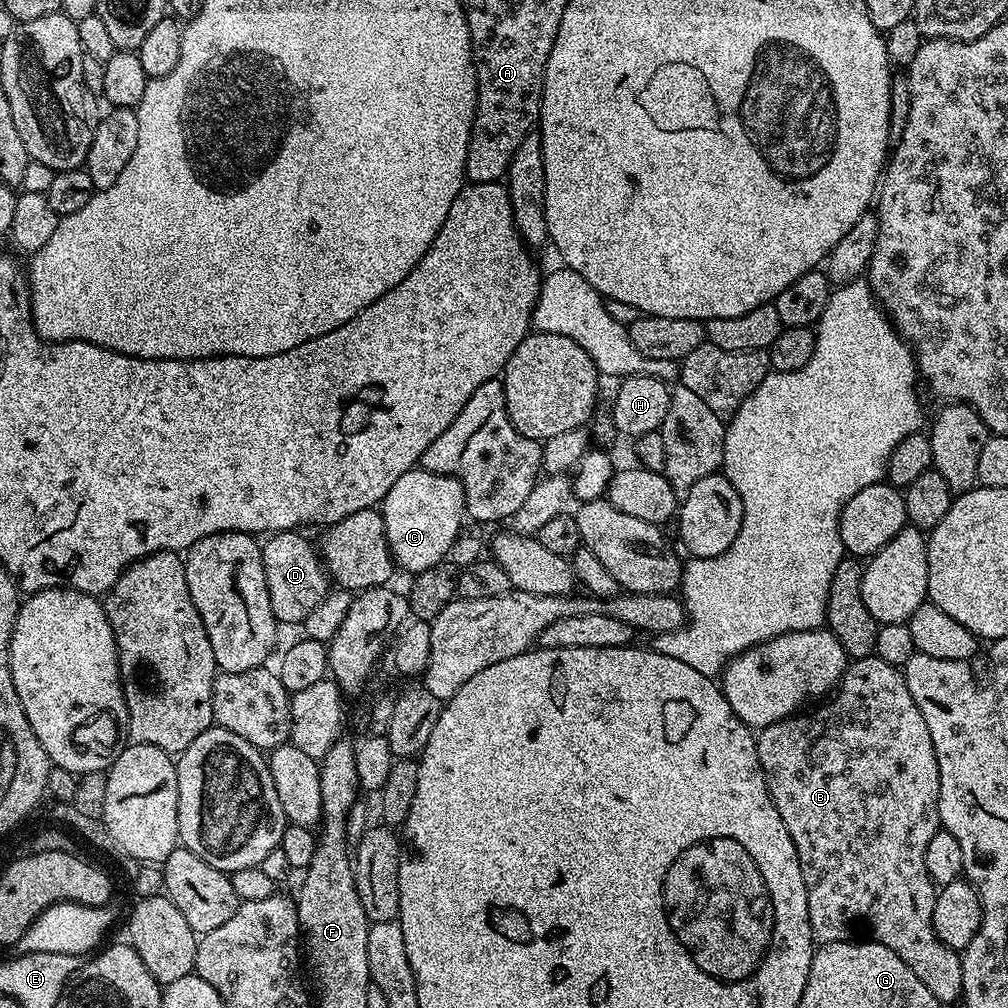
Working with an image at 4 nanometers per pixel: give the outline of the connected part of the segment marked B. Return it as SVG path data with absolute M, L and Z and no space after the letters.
M874 654L849 663L844 669L844 675L840 677L840 683L831 700L832 704L826 705L821 712L814 713L812 717L804 716L805 714L793 714L788 719L778 721L777 724L759 729L756 736L758 762L762 766L768 783L770 798L778 814L782 814L782 822L786 822L786 830L790 830L790 838L794 842L794 850L802 866L802 874L808 891L812 939L817 945L821 945L864 937L871 940L873 944L886 946L894 950L894 954L898 954L898 958L902 958L902 962L906 962L906 966L910 966L910 970L914 970L918 978L922 978L922 986L926 986L926 990L930 990L930 994L934 994L934 998L938 998L941 1005L948 1006L955 1000L957 1003L964 995L961 953L955 948L945 946L934 930L934 902L938 886L926 870L926 846L941 827L938 810L940 775L934 754L934 742L930 738L930 730L926 730L926 718L922 718L922 710L918 710L906 686L903 671L895 664L882 662L882 658Z

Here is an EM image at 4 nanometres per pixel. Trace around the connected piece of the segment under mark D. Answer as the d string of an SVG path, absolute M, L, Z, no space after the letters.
M289 530L287 532L274 532L267 537L268 541L263 541L260 553L262 554L262 566L266 570L266 590L270 590L270 606L274 610L277 621L281 625L284 624L296 624L296 626L303 625L306 614L310 614L310 610L314 610L314 606L318 606L318 602L322 602L322 598L326 598L326 594L330 590L330 577L325 569L323 559L318 551L315 543L311 544L306 537L303 536L303 531L300 530Z

